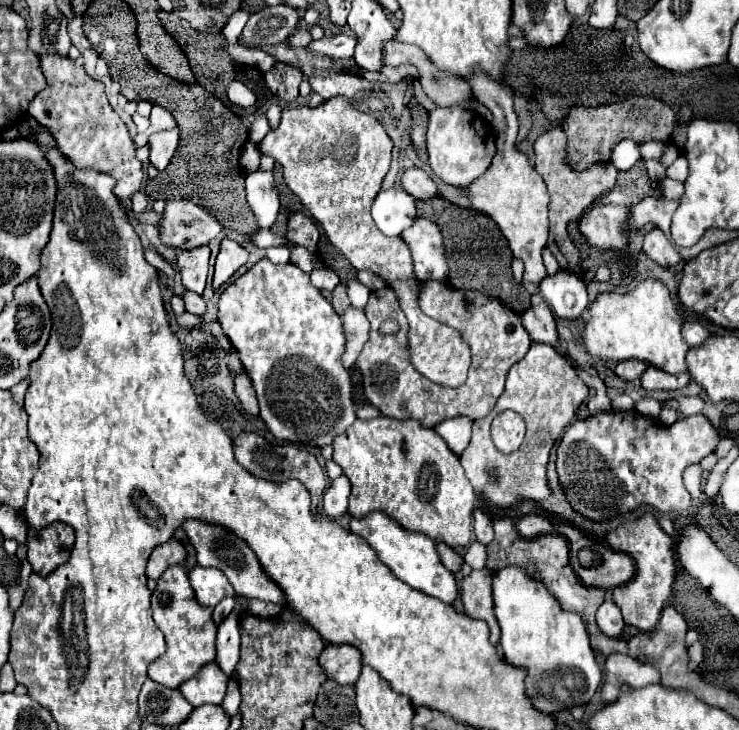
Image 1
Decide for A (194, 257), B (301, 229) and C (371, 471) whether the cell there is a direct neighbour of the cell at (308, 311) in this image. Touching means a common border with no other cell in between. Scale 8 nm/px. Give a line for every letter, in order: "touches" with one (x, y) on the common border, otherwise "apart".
A: apart
B: apart
C: touches (344, 431)

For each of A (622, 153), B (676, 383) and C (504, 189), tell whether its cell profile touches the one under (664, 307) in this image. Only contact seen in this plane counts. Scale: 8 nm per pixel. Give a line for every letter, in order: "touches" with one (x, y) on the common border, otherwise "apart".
A: apart
B: touches (667, 371)
C: apart

